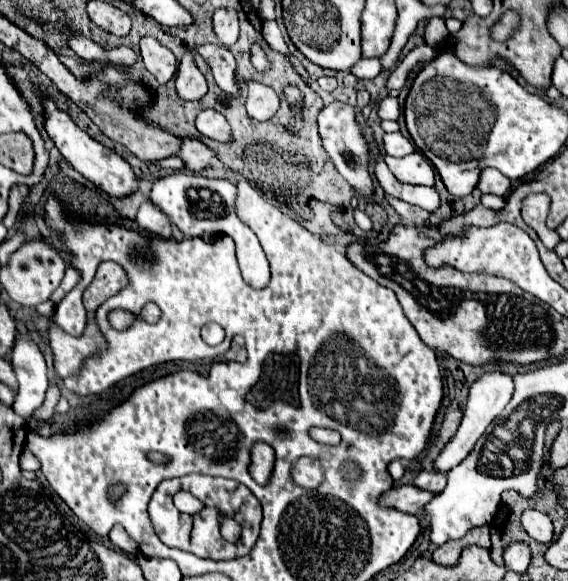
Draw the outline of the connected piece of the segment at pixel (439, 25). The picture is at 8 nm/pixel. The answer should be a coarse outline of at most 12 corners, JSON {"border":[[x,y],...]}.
{"border":[[442,17],[427,20],[424,39],[440,47],[448,30]]}

